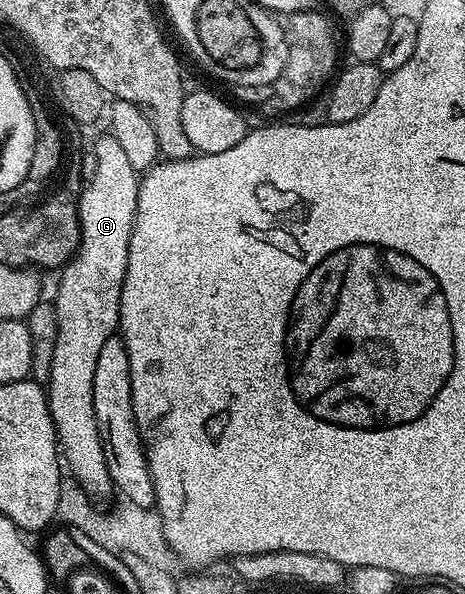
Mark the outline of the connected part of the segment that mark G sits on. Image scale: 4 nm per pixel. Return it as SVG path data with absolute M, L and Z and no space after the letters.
M103 133L96 138L93 143L93 152L97 157L97 170L93 181L89 181L79 193L79 248L75 250L74 257L65 264L58 272L59 288L55 291L53 302L55 312L57 313L57 345L53 348L53 369L49 369L49 377L45 384L47 392L47 404L49 405L49 413L53 417L53 425L55 426L55 436L59 438L59 450L61 452L62 462L65 464L72 476L80 483L81 489L87 492L88 496L96 497L95 495L112 494L111 478L109 477L109 465L105 465L105 449L101 445L101 437L97 429L97 417L93 413L93 373L97 369L97 356L101 354L101 345L105 345L105 341L109 341L119 330L119 306L121 305L121 289L125 281L125 269L129 265L129 237L133 233L133 221L137 213L137 197L139 196L139 180L140 172L133 169L133 165L125 152L121 149L121 144L115 140L109 133Z

